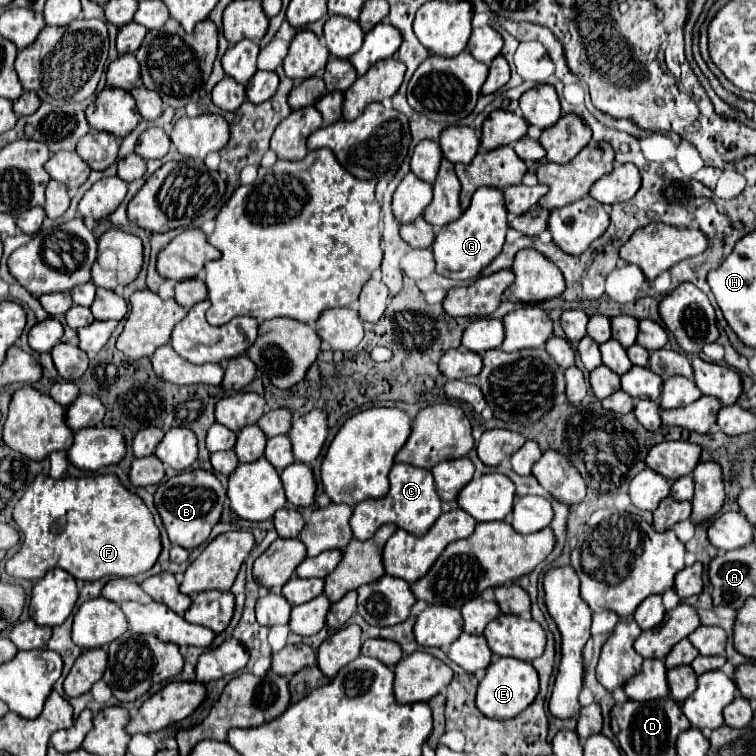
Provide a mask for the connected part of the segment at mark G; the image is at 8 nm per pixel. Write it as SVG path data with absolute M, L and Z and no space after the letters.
M480 187L474 193L468 211L464 211L462 217L444 225L436 233L436 239L432 243L436 273L460 281L476 279L480 271L502 251L506 231L508 231L508 221L506 221L506 205L502 191L492 187Z

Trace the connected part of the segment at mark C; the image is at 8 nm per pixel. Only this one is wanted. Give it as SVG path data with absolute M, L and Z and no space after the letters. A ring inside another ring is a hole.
M394 463L390 471L390 493L384 499L366 499L364 503L358 503L354 507L350 527L354 537L360 541L370 539L384 523L394 523L412 535L424 535L440 513L440 497L436 493L432 473L408 463Z

